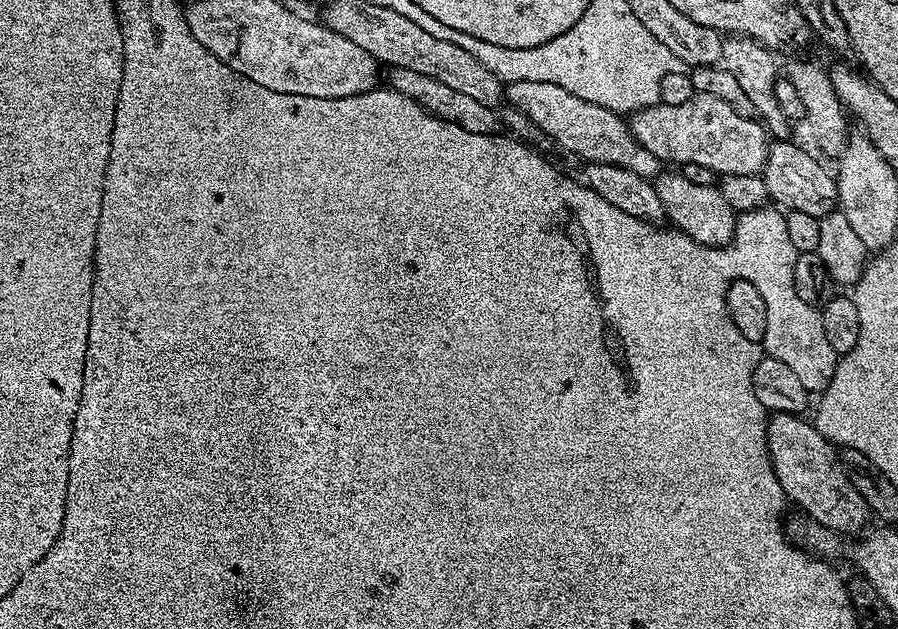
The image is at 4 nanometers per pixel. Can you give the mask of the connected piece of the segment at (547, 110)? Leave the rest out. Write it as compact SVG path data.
M513 84L507 85L506 96L512 99L511 107L517 112L527 108L528 112L536 112L536 120L548 129L555 132L555 136L564 139L570 147L580 152L592 152L596 159L606 163L607 160L628 160L628 152L632 152L632 164L640 164L640 172L652 172L656 168L656 160L648 156L648 152L640 152L636 156L638 141L632 137L629 125L615 112L603 113L598 109L591 109L591 103L574 94L570 90L562 90L553 84L543 84L541 88L515 88Z

